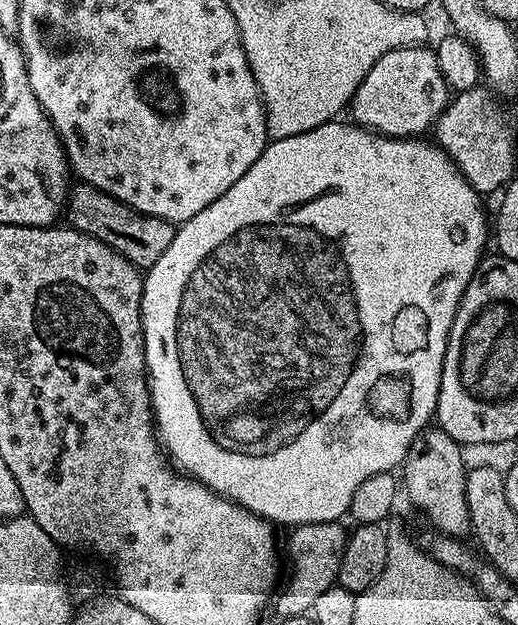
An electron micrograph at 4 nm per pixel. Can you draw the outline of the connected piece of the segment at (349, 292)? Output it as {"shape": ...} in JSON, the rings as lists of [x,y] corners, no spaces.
{"shape":[[[332,121],[321,125],[317,129],[309,129],[309,133],[297,133],[297,137],[285,137],[268,142],[267,148],[253,161],[253,165],[217,201],[213,201],[201,213],[193,218],[178,224],[173,241],[157,261],[146,268],[143,275],[143,296],[141,297],[141,325],[143,326],[143,356],[147,366],[147,389],[151,393],[151,410],[153,412],[153,427],[157,432],[157,438],[162,450],[169,456],[170,462],[182,474],[204,483],[211,491],[225,498],[239,503],[245,509],[249,509],[254,515],[270,521],[272,524],[291,523],[333,523],[342,520],[348,514],[353,492],[357,485],[365,481],[365,477],[373,477],[382,471],[394,472],[402,464],[407,456],[409,445],[418,437],[420,431],[435,419],[435,406],[439,396],[441,379],[441,365],[445,357],[445,345],[449,337],[449,329],[453,325],[453,317],[459,308],[461,297],[469,285],[469,281],[475,276],[475,270],[479,260],[485,254],[483,246],[489,243],[489,219],[483,216],[481,196],[469,185],[466,177],[459,172],[457,165],[434,142],[422,143],[419,137],[406,137],[404,139],[392,139],[390,135],[378,134],[362,125],[354,122],[339,123]]]}

